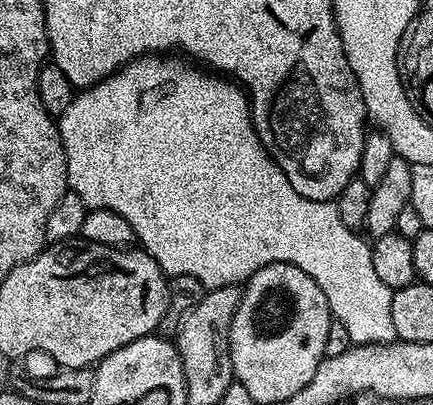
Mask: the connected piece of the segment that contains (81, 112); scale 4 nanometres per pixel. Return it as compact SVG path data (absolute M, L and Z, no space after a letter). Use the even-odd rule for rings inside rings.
M146 55L130 61L128 65L88 89L80 90L74 96L71 107L67 107L67 111L63 111L59 118L59 128L63 151L67 155L69 189L79 195L79 199L83 199L86 210L110 209L123 215L123 219L131 223L131 231L140 248L150 253L155 263L159 263L159 267L170 278L191 275L199 279L199 283L203 283L206 290L210 290L228 285L240 286L249 280L251 274L259 271L259 267L267 267L271 263L291 263L299 267L299 271L307 271L307 275L311 275L311 279L319 283L319 291L327 295L332 320L347 327L347 335L353 345L380 345L397 340L395 327L391 323L393 290L387 287L387 283L383 283L383 279L379 279L375 267L371 267L370 242L360 232L349 229L343 219L339 219L339 211L333 201L312 201L299 195L299 191L291 187L287 175L283 175L275 159L263 147L253 126L253 113L249 110L248 96L240 85L216 72L194 67L188 60L177 55Z

